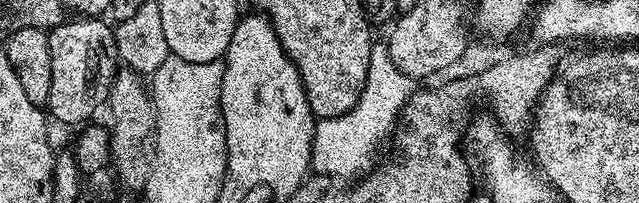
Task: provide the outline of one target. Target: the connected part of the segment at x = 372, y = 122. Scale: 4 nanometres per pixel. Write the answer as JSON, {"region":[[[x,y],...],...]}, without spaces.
{"region":[[[373,46],[366,85],[354,105],[342,117],[330,117],[317,122],[316,136],[312,142],[311,170],[320,175],[333,175],[336,179],[359,180],[377,166],[376,150],[384,139],[391,140],[400,121],[400,112],[414,94],[414,80],[406,77],[394,61],[390,61],[387,46]]]}

